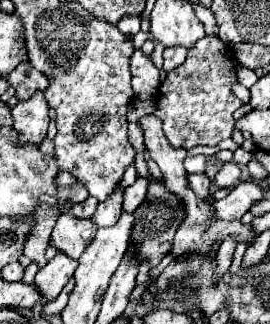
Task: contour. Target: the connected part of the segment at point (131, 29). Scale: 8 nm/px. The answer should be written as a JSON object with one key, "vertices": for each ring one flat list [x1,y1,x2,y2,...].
{"vertices":[[125,17,123,21,119,21,119,31,121,33,127,33,127,35,135,35,139,33,139,23,141,23,141,17]]}

